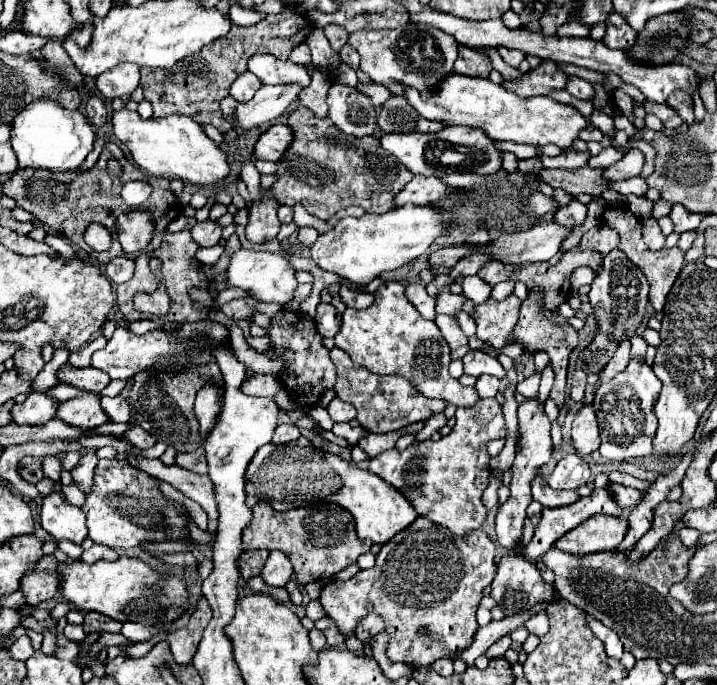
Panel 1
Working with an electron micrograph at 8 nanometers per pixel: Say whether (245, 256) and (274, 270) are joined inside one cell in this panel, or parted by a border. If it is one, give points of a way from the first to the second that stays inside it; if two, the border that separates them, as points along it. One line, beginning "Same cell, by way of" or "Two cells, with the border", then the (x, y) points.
Same cell, by way of (248, 275)

